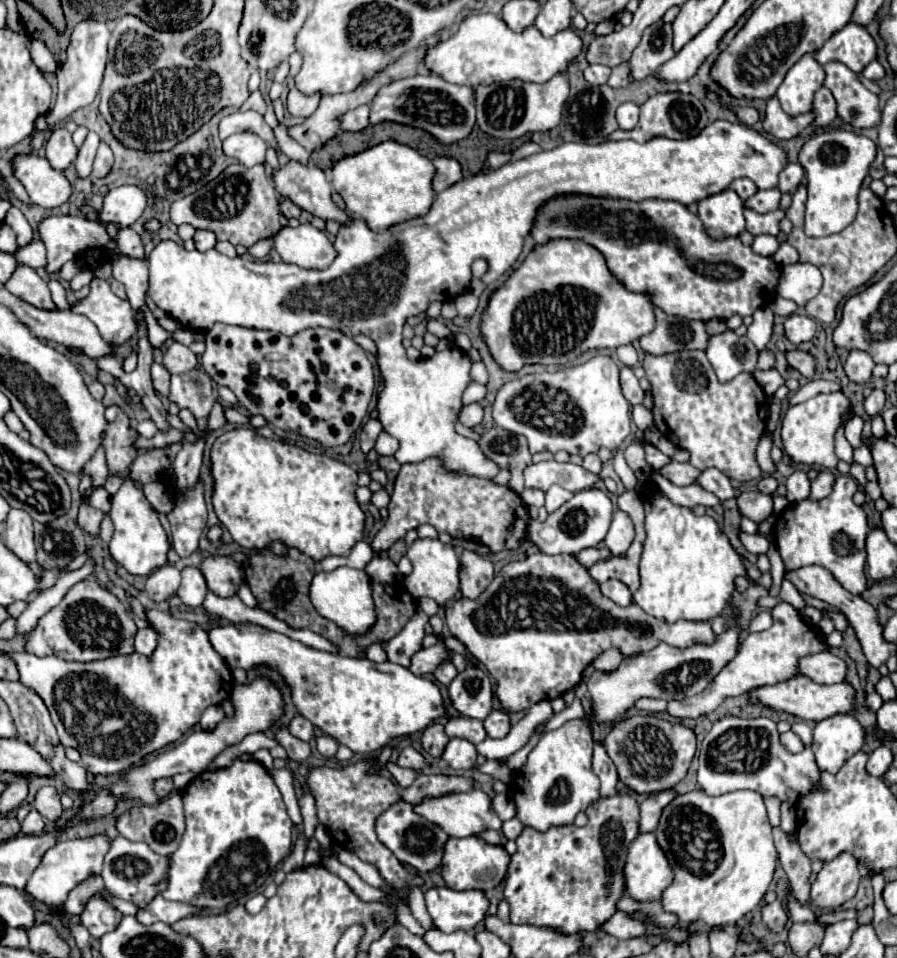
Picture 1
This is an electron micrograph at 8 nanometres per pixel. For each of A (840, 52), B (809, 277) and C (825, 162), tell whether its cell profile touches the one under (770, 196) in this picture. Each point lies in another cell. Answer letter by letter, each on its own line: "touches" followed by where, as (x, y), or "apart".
A: apart
B: apart
C: apart

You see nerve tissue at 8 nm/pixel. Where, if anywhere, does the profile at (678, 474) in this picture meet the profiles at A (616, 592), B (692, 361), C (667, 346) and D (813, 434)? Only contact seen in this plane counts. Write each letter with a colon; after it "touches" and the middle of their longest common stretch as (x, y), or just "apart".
A: apart
B: touches (694, 467)
C: apart
D: apart

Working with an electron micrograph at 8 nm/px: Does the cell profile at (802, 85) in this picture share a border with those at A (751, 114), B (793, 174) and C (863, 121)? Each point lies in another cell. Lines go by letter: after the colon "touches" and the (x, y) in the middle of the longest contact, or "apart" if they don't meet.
A: apart
B: apart
C: touches (824, 75)

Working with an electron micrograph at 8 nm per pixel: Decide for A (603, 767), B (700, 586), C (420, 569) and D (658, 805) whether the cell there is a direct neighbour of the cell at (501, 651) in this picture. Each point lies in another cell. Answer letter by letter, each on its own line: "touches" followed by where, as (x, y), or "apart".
A: apart
B: touches (667, 621)
C: touches (451, 601)
D: apart

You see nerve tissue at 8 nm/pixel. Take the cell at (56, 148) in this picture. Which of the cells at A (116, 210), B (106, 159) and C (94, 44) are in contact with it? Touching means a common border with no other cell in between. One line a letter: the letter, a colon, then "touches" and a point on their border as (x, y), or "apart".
A: apart
B: apart
C: touches (50, 132)

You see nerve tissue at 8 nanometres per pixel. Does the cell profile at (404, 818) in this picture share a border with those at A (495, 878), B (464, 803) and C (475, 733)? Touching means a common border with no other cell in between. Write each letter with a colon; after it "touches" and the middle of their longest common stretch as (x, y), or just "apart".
A: touches (444, 853)
B: touches (430, 821)
C: apart

